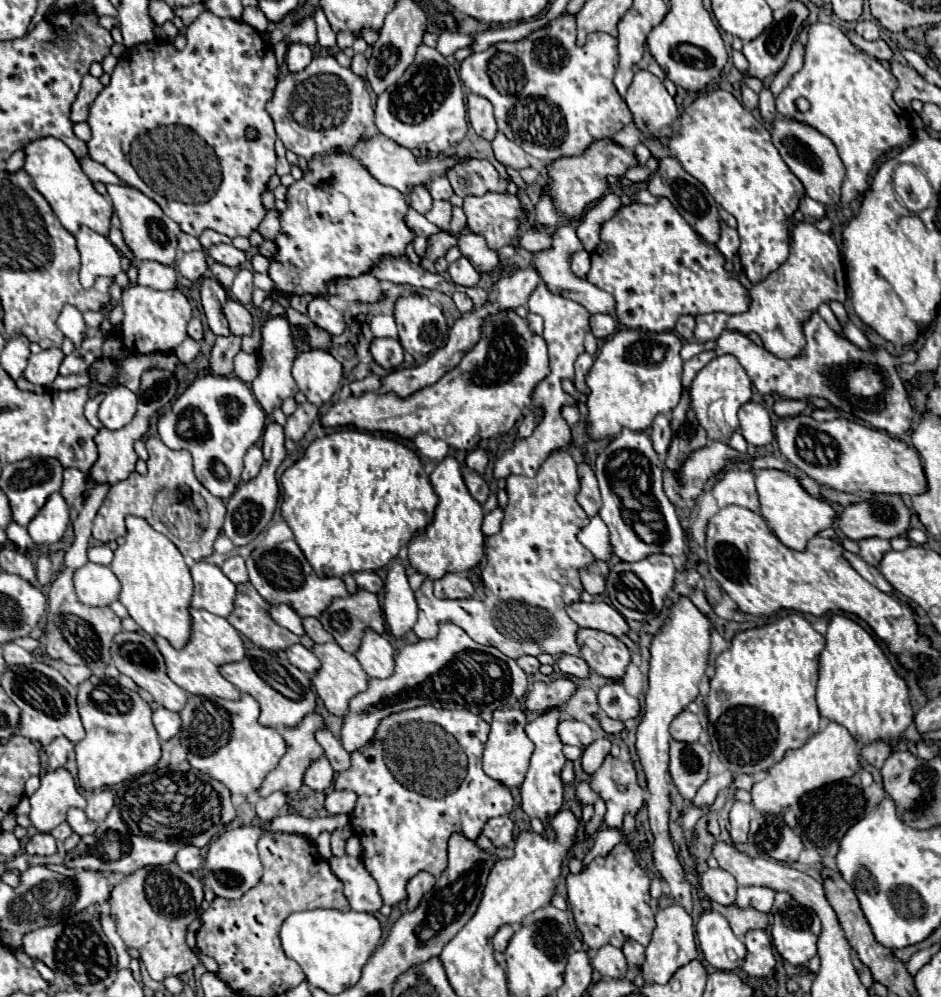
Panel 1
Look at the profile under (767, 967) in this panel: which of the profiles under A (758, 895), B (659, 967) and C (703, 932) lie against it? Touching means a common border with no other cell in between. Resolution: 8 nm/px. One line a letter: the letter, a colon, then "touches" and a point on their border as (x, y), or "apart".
A: apart
B: apart
C: touches (746, 952)

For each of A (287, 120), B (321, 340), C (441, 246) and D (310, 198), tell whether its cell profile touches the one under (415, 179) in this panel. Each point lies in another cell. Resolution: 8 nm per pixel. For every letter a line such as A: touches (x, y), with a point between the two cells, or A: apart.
A: touches (363, 139)
B: apart
C: apart
D: touches (376, 178)

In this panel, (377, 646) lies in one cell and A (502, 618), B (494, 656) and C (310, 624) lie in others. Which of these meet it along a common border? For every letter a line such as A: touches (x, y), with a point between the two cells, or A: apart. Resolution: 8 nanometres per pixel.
A: apart
B: touches (393, 668)
C: apart

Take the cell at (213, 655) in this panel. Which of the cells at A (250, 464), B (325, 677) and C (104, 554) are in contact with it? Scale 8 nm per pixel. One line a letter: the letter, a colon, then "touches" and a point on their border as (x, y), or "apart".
A: apart
B: apart
C: apart

